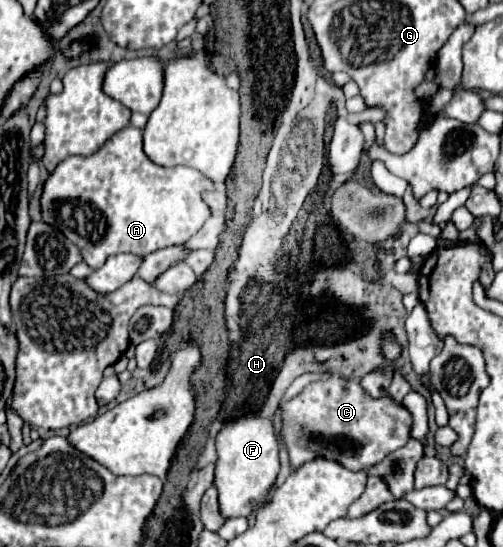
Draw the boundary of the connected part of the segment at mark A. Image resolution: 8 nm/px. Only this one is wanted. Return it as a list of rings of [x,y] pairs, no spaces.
[[[127,126],[115,132],[95,154],[69,156],[45,180],[39,206],[45,224],[59,228],[79,246],[91,268],[101,268],[109,256],[137,254],[185,244],[211,216],[203,192],[215,190],[199,170],[187,166],[157,166],[145,152],[141,130]]]

